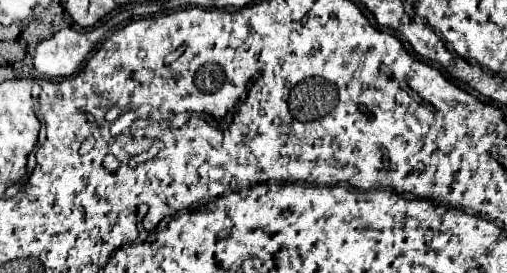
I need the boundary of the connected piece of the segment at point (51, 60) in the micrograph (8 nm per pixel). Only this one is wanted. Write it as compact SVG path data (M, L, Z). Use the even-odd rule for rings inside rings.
M115 17L91 31L77 31L73 27L65 27L55 33L51 39L39 43L35 51L33 65L39 73L47 77L71 77L85 63L87 55L93 47L103 39L107 29L111 29Z

